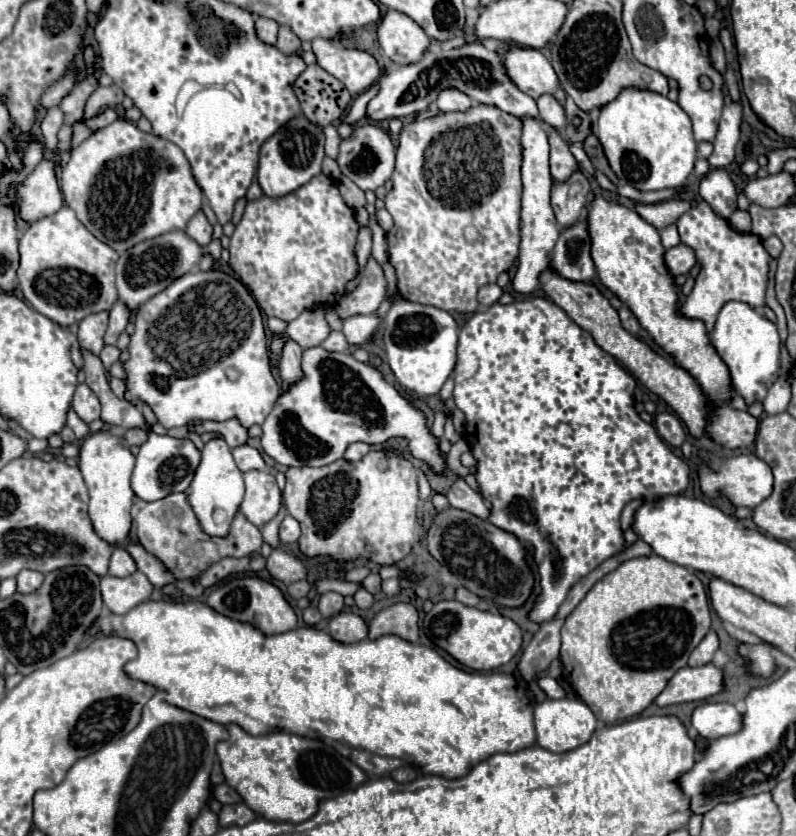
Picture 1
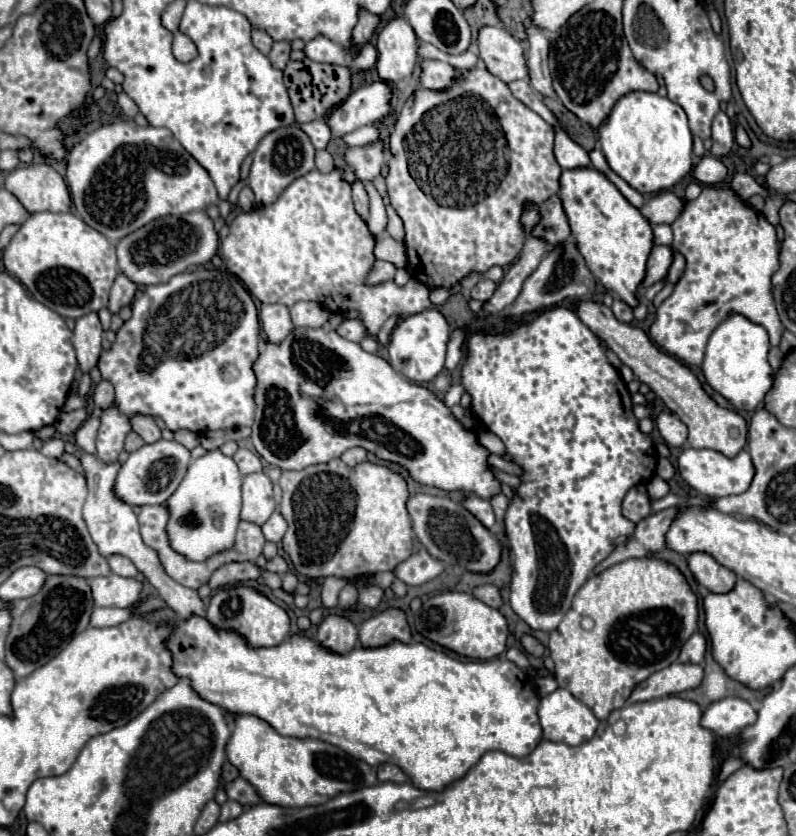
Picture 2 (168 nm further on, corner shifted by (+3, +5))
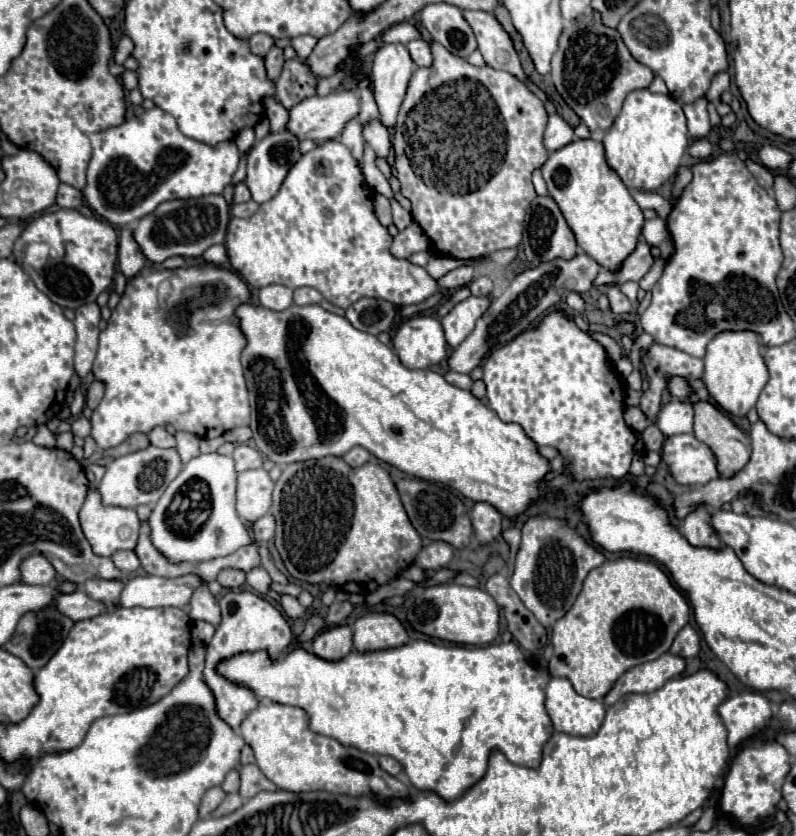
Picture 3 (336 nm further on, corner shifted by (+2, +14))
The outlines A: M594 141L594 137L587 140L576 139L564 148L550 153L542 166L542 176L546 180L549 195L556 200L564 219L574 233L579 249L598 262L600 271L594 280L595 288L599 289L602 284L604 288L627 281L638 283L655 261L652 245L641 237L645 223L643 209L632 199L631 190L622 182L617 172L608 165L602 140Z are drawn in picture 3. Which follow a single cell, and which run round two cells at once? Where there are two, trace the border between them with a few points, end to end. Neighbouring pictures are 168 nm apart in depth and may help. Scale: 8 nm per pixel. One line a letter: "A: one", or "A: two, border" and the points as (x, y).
A: two, border (641, 237), (633, 250), (615, 271), (600, 270)

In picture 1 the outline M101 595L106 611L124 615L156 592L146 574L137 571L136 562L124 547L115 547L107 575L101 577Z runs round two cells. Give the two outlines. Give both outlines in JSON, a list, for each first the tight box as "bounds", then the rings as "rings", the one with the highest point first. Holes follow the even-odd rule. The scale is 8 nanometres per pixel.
[{"bounds":[107,547,137,578],"rings":[[[115,547],[109,560],[107,575],[125,578],[137,571],[136,562],[124,547]]]},{"bounds":[101,571,156,615],"rings":[[[136,571],[120,578],[106,575],[101,577],[101,595],[106,611],[124,615],[138,604],[151,599],[156,592],[146,574]]]}]

